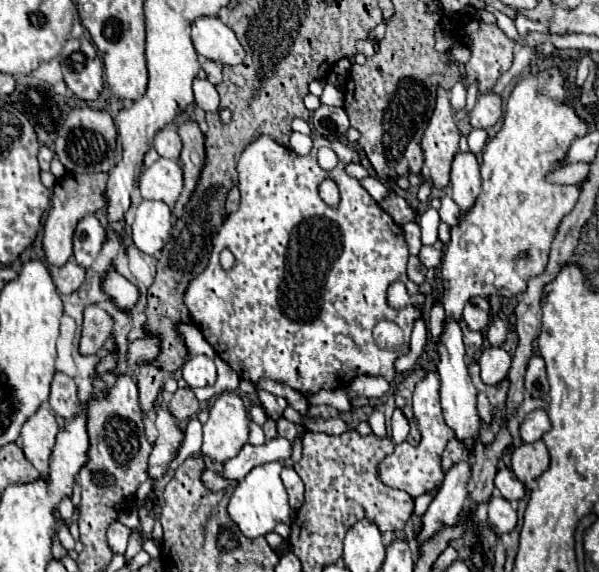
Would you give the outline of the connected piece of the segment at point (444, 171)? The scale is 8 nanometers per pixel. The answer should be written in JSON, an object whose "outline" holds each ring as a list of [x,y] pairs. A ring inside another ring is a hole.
{"outline":[[[438,88],[436,108],[422,138],[424,160],[430,168],[432,184],[436,188],[446,188],[450,184],[450,164],[458,152],[458,140],[460,132],[450,112],[448,90]]]}

